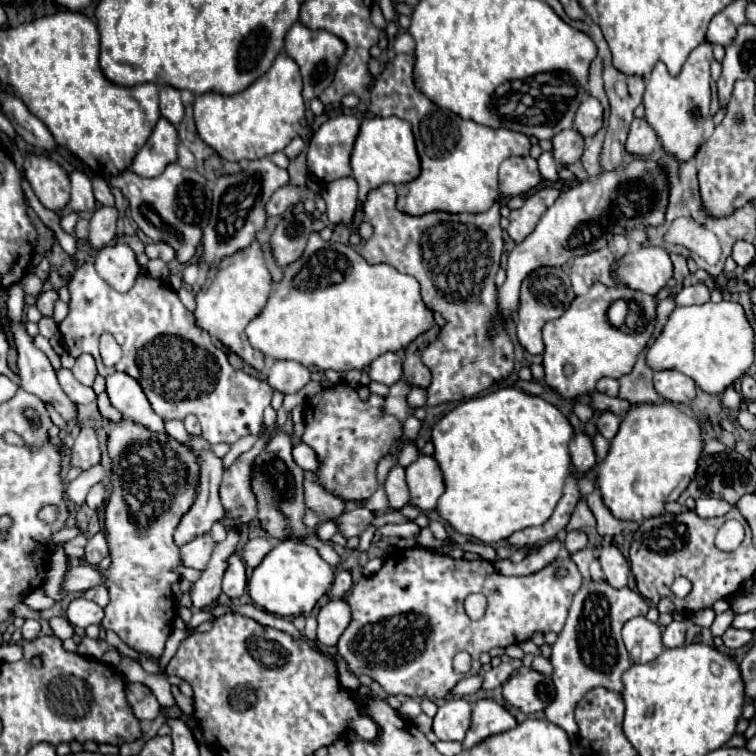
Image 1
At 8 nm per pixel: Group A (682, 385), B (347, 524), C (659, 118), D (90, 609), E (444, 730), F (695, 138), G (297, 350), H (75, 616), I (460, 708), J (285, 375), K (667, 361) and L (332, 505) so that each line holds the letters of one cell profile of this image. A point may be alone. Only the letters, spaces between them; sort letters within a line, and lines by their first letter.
A
B
C F
D H
E I
G
J
K
L

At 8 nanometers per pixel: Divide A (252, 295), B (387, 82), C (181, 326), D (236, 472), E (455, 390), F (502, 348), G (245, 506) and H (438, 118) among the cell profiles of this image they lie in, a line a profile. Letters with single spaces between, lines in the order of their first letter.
A
B H
C
D G
E F

